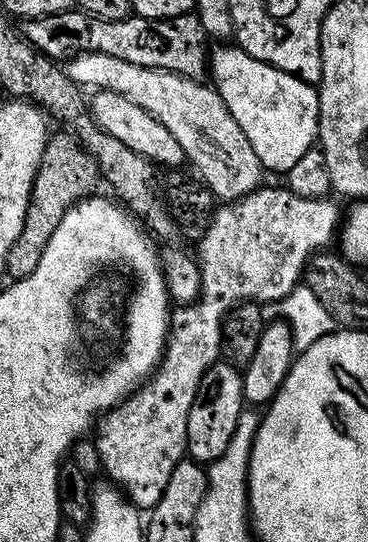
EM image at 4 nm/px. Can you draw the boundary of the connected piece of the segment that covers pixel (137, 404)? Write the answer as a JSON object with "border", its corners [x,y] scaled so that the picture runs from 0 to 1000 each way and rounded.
{"border":[[[701,345],[688,356],[671,356],[666,363],[652,363],[628,375],[609,375],[579,391],[563,423],[554,424],[554,435],[541,439],[538,452],[543,452],[543,474],[538,472],[538,494],[543,498],[543,544],[530,555],[519,559],[492,561],[486,566],[470,568],[462,577],[462,598],[457,603],[457,622],[446,631],[446,649],[435,657],[435,668],[408,690],[408,699],[394,701],[389,708],[359,720],[345,732],[337,734],[326,745],[313,747],[307,755],[296,755],[291,762],[280,764],[258,779],[255,812],[266,839],[274,843],[274,862],[280,871],[293,880],[291,886],[302,893],[323,899],[337,915],[383,943],[410,943],[429,928],[429,921],[440,921],[440,906],[451,906],[451,889],[462,886],[462,876],[473,871],[473,862],[484,862],[489,851],[503,849],[505,830],[511,819],[505,817],[505,773],[516,766],[516,751],[533,734],[533,723],[549,703],[549,692],[560,688],[568,677],[601,657],[603,651],[603,624],[598,618],[598,605],[609,601],[609,589],[622,577],[633,576],[636,566],[655,559],[720,559],[717,555],[742,555],[758,559],[793,535],[818,524],[821,513],[829,509],[832,498],[840,494],[848,472],[856,467],[889,461],[891,452],[916,443],[918,424],[929,415],[929,386],[897,371],[889,362],[864,365],[826,365],[810,358],[799,358],[780,345],[764,349],[717,349],[720,345]]]}

